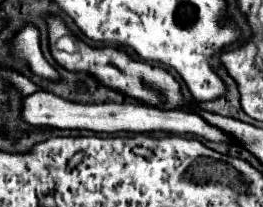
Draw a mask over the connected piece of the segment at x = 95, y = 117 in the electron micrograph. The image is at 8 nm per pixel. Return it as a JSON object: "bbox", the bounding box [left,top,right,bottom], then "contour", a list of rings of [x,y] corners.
{"bbox":[22,91,230,143],"contour":[[[38,91],[34,95],[28,95],[24,99],[24,111],[22,119],[30,125],[48,125],[58,129],[86,129],[94,133],[118,133],[118,131],[132,131],[132,133],[194,133],[198,137],[204,137],[208,141],[222,141],[230,143],[226,133],[220,129],[214,129],[208,125],[200,115],[188,113],[188,111],[160,111],[146,105],[134,105],[134,103],[74,103],[68,99],[62,99],[48,91]]]}

